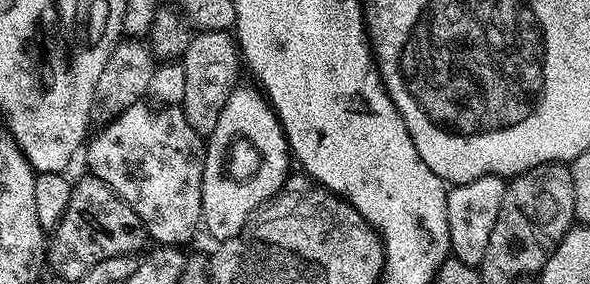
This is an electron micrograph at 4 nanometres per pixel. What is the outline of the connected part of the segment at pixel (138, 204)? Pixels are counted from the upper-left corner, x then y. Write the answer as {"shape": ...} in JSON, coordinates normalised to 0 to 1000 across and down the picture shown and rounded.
{"shape":[[[237,352],[222,373],[214,373],[203,387],[200,401],[186,419],[183,444],[175,444],[168,461],[153,475],[151,496],[144,514],[144,542],[147,528],[147,585],[159,623],[168,627],[181,658],[190,669],[212,718],[219,718],[219,732],[225,732],[225,746],[232,746],[232,761],[242,782],[242,799],[249,806],[251,827],[264,856],[278,866],[303,866],[317,852],[331,824],[331,806],[339,806],[341,771],[344,761],[344,722],[341,718],[341,690],[344,687],[344,620],[347,609],[347,486],[346,475],[327,465],[327,451],[320,437],[320,423],[314,423],[314,394],[308,370],[280,373],[275,366],[263,370],[249,352]]]}

